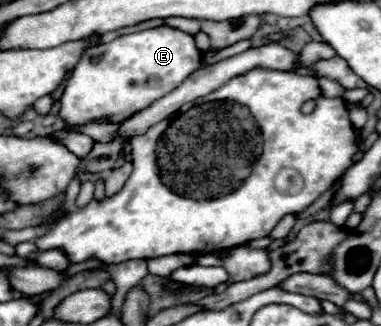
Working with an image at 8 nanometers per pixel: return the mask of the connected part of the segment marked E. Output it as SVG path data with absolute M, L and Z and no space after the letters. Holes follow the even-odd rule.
M170 26L142 30L120 36L110 44L90 46L66 80L58 116L66 126L80 126L100 120L120 124L128 116L134 116L158 98L176 90L200 66L202 52L196 48L194 38ZM92 56L100 56L100 62L92 64Z

